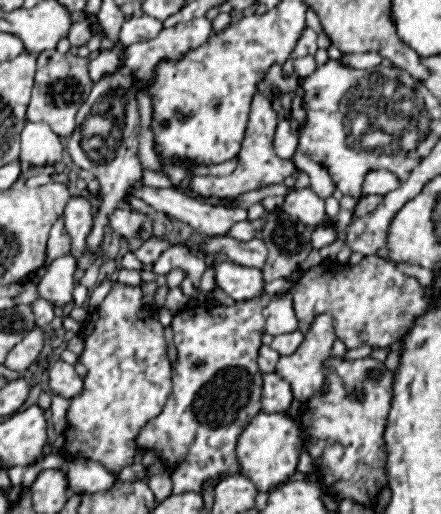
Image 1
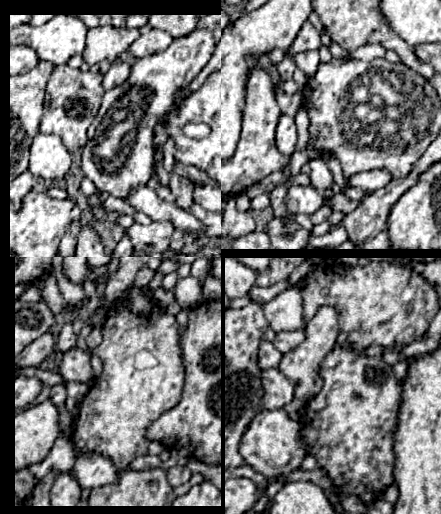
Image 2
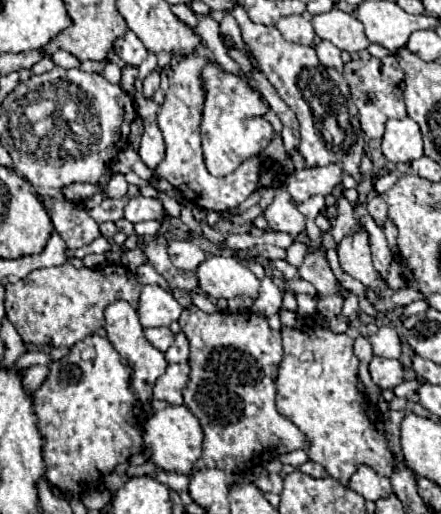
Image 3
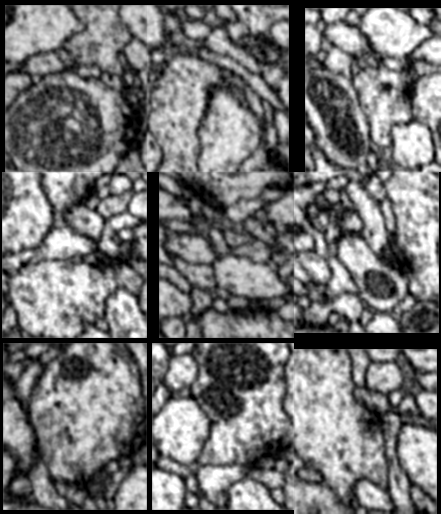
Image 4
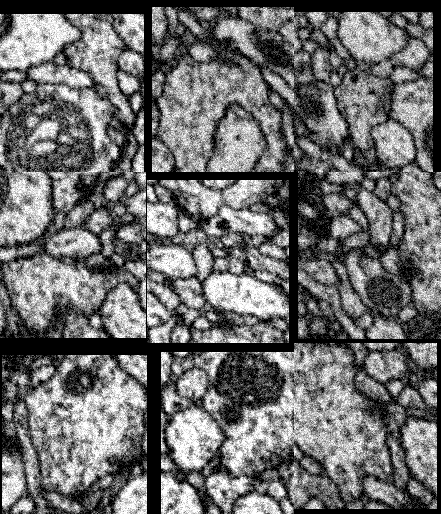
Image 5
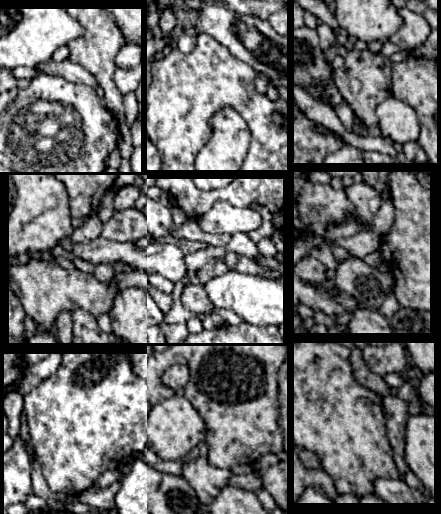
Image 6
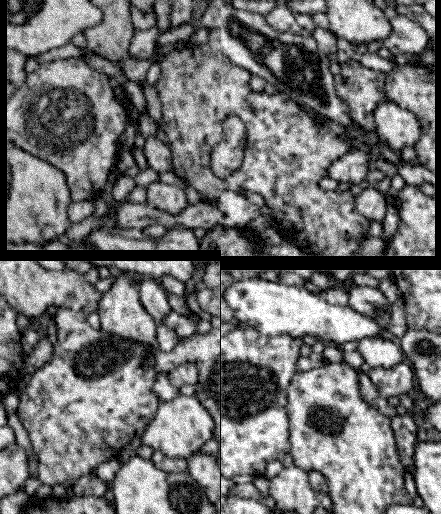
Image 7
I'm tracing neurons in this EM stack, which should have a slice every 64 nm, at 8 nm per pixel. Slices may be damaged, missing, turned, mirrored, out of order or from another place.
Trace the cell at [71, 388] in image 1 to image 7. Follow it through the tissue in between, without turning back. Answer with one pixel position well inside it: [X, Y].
[399, 380]

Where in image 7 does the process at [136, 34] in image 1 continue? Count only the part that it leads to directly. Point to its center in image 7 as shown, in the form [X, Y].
[282, 18]

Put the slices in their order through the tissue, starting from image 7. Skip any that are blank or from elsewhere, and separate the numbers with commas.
7, 6, 5, 4, 3, 2, 1

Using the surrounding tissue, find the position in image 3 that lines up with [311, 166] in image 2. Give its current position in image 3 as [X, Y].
[128, 175]

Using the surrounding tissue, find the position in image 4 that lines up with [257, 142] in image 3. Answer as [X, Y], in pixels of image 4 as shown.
[251, 146]

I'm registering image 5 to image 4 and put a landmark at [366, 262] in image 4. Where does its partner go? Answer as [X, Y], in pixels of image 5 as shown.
[372, 268]

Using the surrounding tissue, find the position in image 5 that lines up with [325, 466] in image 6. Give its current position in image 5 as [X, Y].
[327, 473]

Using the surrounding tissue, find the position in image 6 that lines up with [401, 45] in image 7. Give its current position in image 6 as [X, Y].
[403, 38]

